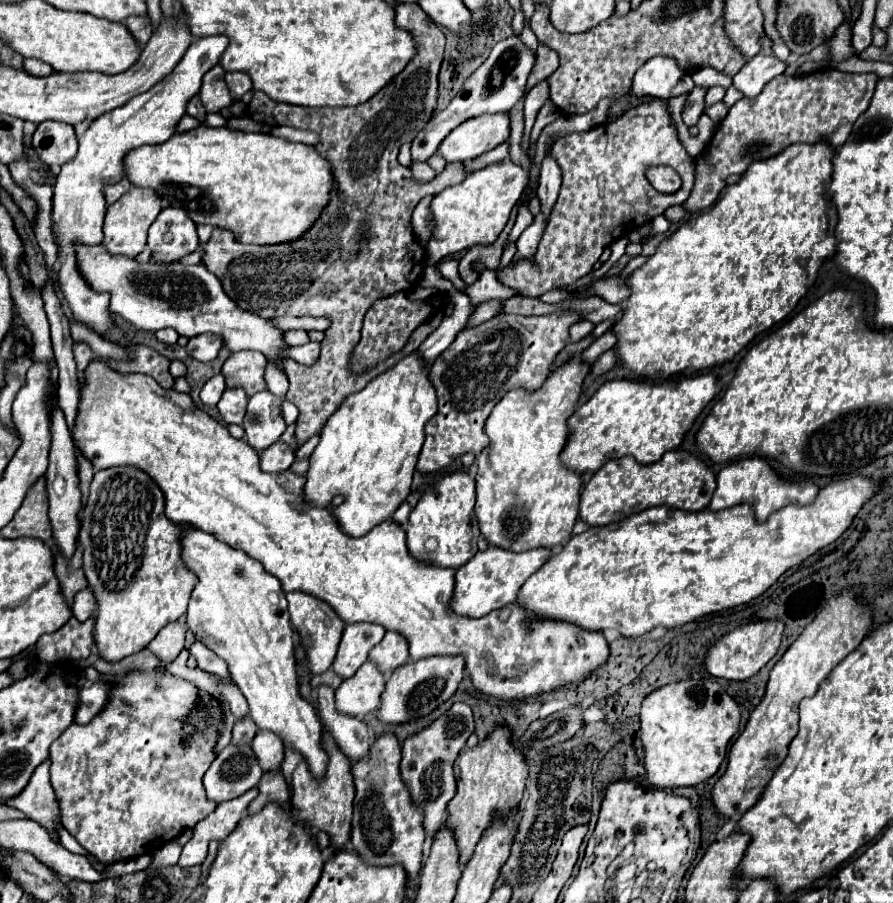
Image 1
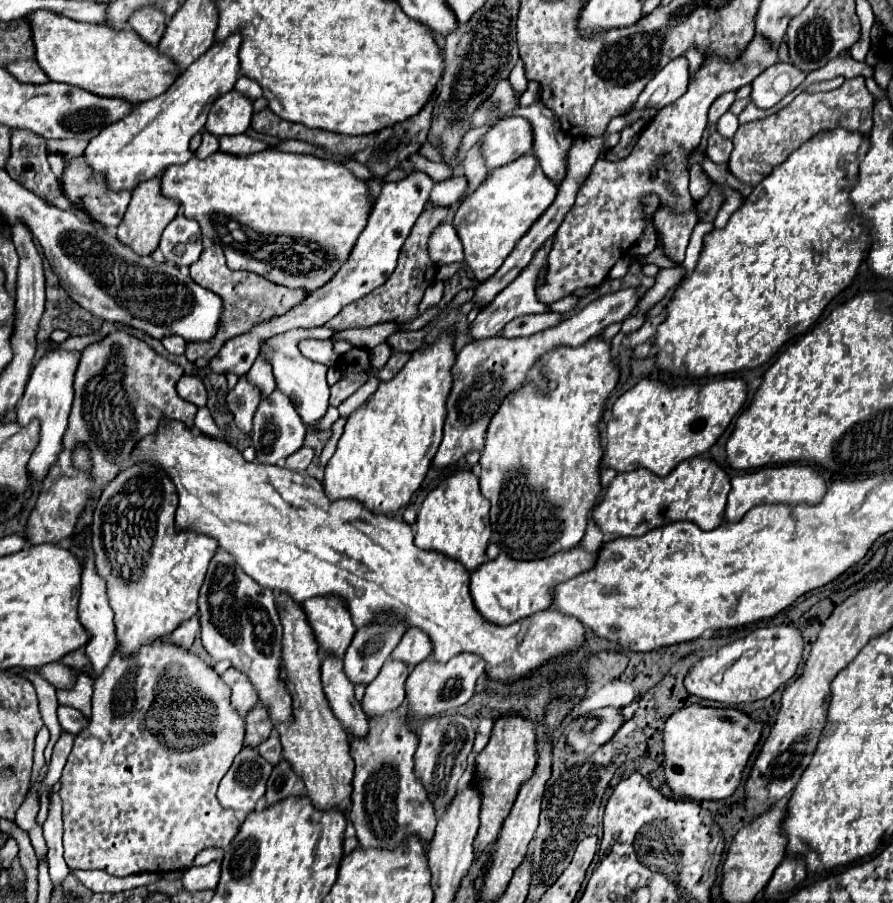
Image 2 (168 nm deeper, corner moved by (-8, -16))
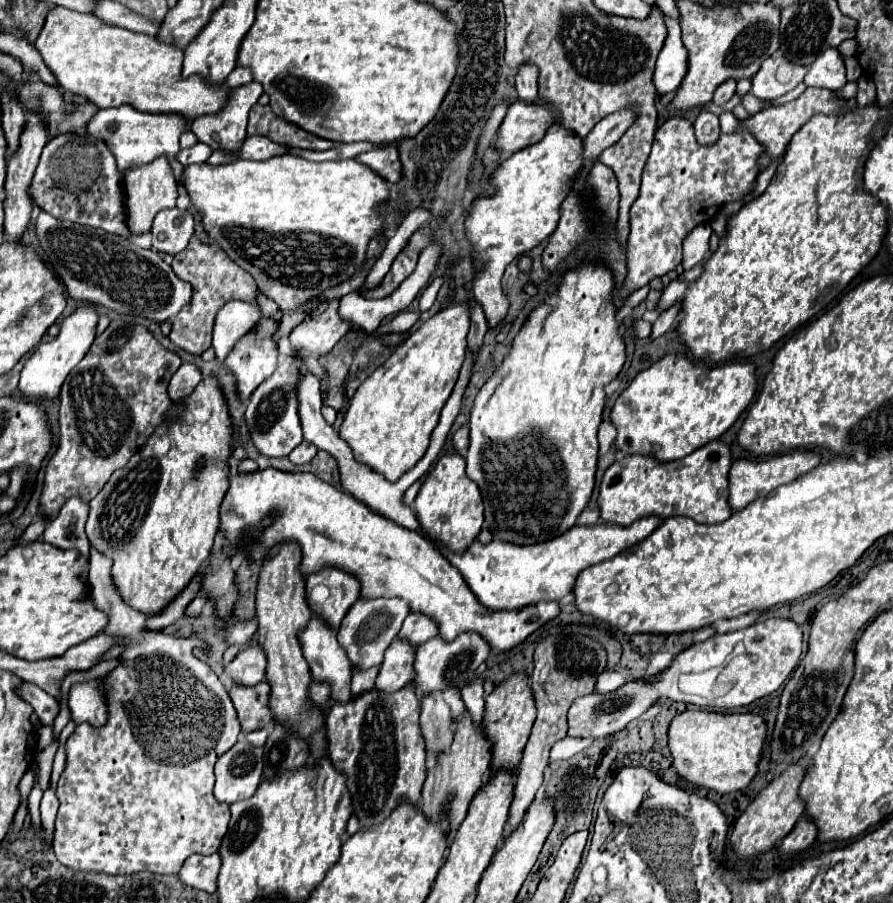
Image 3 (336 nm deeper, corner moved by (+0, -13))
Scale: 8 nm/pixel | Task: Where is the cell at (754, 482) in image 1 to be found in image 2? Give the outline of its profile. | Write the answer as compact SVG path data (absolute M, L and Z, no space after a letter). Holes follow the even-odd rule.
M784 464L784 466L766 466L754 472L738 474L732 478L732 490L726 504L726 520L738 522L752 506L758 504L816 504L826 494L826 482L822 472L816 466L808 464Z

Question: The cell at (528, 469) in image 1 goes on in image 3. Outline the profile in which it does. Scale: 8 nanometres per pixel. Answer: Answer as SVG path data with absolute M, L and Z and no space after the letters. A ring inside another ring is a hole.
M580 265L574 271L568 271L562 279L560 289L546 299L538 309L534 309L520 329L520 333L514 339L512 351L506 355L502 365L494 371L494 375L484 383L484 387L478 391L472 413L470 413L470 447L466 455L466 475L480 487L482 499L484 499L484 519L486 527L490 529L492 537L498 541L514 543L514 545L536 545L550 541L562 533L566 533L570 527L576 525L576 519L588 505L592 491L594 491L594 475L596 475L596 461L598 461L598 425L602 421L604 411L604 385L610 383L622 369L626 361L624 353L624 341L618 335L618 323L614 319L616 307L612 303L612 287L614 277L610 269L602 265Z

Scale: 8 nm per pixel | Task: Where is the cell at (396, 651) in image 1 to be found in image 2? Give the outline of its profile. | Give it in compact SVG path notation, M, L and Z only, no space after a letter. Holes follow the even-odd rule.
M410 628L402 636L400 644L394 648L392 658L404 660L410 668L414 668L422 660L426 660L430 654L432 654L432 642L428 640L428 636L424 636L424 632L420 632L420 628Z

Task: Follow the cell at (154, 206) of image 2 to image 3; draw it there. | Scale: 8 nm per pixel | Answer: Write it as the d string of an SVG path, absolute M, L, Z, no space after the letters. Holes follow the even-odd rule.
M158 157L156 161L148 163L148 165L124 172L123 187L126 192L127 225L132 235L142 235L142 233L150 231L156 213L160 213L168 207L176 207L178 185L176 185L176 179L174 179L174 173L172 173L168 161L162 157Z

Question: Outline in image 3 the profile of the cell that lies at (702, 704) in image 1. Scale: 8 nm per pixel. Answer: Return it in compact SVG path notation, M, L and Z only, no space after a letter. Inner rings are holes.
M684 711L678 713L668 727L668 749L678 775L692 785L718 793L740 791L752 781L764 739L766 723L754 713Z

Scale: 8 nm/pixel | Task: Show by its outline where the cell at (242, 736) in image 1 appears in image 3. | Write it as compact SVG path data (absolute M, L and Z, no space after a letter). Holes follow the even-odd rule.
M262 681L252 689L230 689L230 699L238 711L238 719L244 733L264 729L272 723L268 709L268 683Z

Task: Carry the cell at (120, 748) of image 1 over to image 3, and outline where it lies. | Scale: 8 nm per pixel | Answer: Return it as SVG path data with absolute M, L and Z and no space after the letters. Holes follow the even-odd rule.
M94 547L90 549L90 573L88 573L88 583L90 583L90 599L94 603L96 609L100 609L102 613L106 613L108 623L104 627L104 633L110 637L120 637L122 639L122 655L118 657L120 663L116 669L112 669L104 679L104 697L108 703L108 721L102 727L94 727L90 723L80 723L76 727L76 731L68 737L66 741L66 767L64 773L60 775L58 781L58 801L60 801L60 809L58 809L58 817L56 817L56 835L54 835L54 853L56 859L74 869L74 871L84 871L84 873L108 873L108 875L132 875L132 873L140 873L140 871L150 871L156 875L178 875L182 863L186 857L190 857L192 853L202 853L202 855L210 855L216 853L226 831L228 831L228 821L230 821L230 807L216 801L214 797L214 763L218 761L218 757L222 753L226 753L238 739L240 735L240 723L236 717L236 709L230 701L228 691L224 689L224 685L220 683L220 679L216 677L216 673L202 663L200 659L196 659L192 655L192 649L198 645L196 637L190 639L182 639L182 637L174 637L174 635L164 635L164 633L154 633L150 629L146 629L146 617L138 611L134 611L132 607L128 607L122 597L116 593L114 585L112 585L112 575L110 575L110 567L112 567L112 559L100 555Z

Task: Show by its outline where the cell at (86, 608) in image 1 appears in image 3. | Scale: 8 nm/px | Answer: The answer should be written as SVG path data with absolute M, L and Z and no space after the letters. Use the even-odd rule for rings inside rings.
M78 497L68 499L68 503L60 509L58 517L48 523L44 531L44 541L48 533L48 541L60 549L78 549L84 557L90 557L90 541L84 533L84 523L88 519L88 505Z

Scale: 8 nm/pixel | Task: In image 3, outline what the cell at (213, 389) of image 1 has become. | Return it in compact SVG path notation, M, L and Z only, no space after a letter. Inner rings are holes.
M230 301L220 309L220 317L216 317L214 325L214 341L212 347L216 351L216 361L224 363L228 353L234 349L236 341L250 331L250 327L260 317L260 309L256 305L248 305L244 301Z

